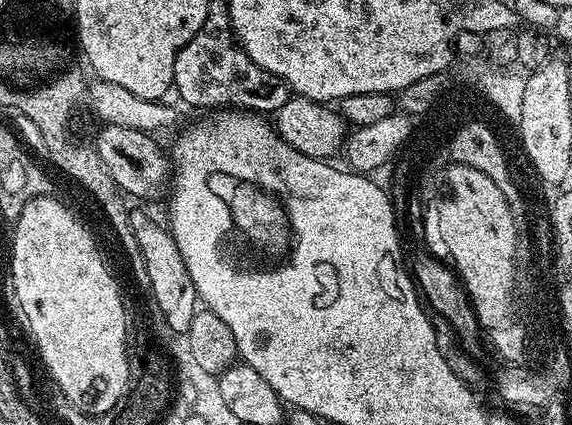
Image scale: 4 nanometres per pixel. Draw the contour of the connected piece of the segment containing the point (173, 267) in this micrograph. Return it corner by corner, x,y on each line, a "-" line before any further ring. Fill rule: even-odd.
132,209
130,215
132,232
140,246
140,256
144,258
145,268
148,269
149,284
152,285
162,321
165,324
167,321
167,326
171,330
185,332
193,320
199,302
193,276
189,276
189,268
185,268
185,260
181,260
181,252
166,225
158,226
153,219
146,218
139,210

